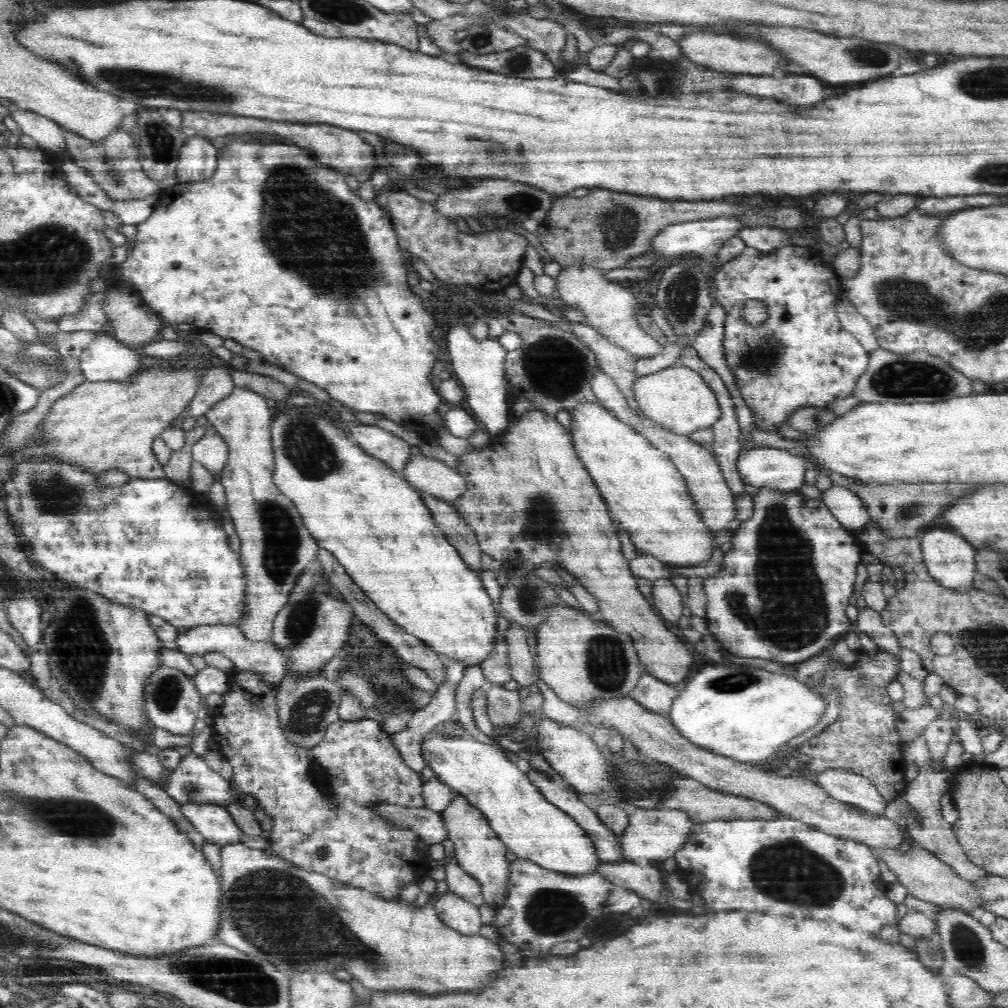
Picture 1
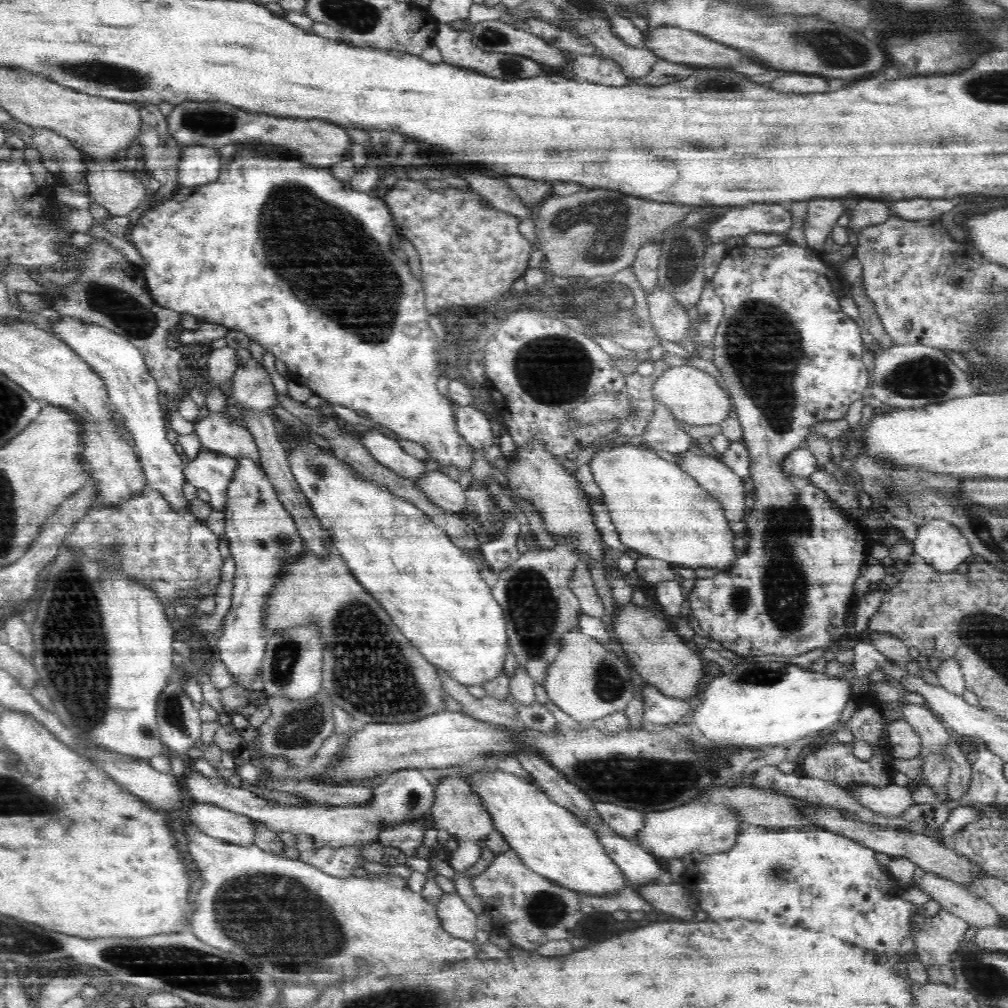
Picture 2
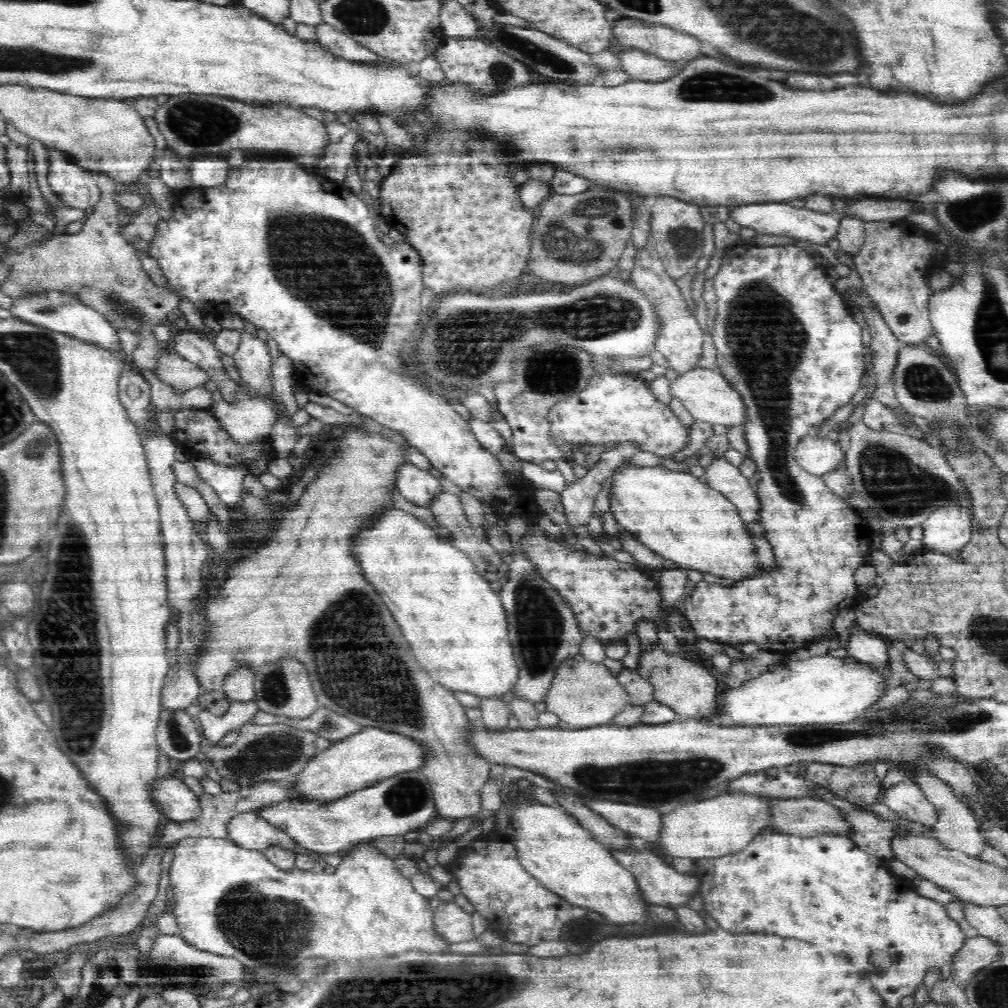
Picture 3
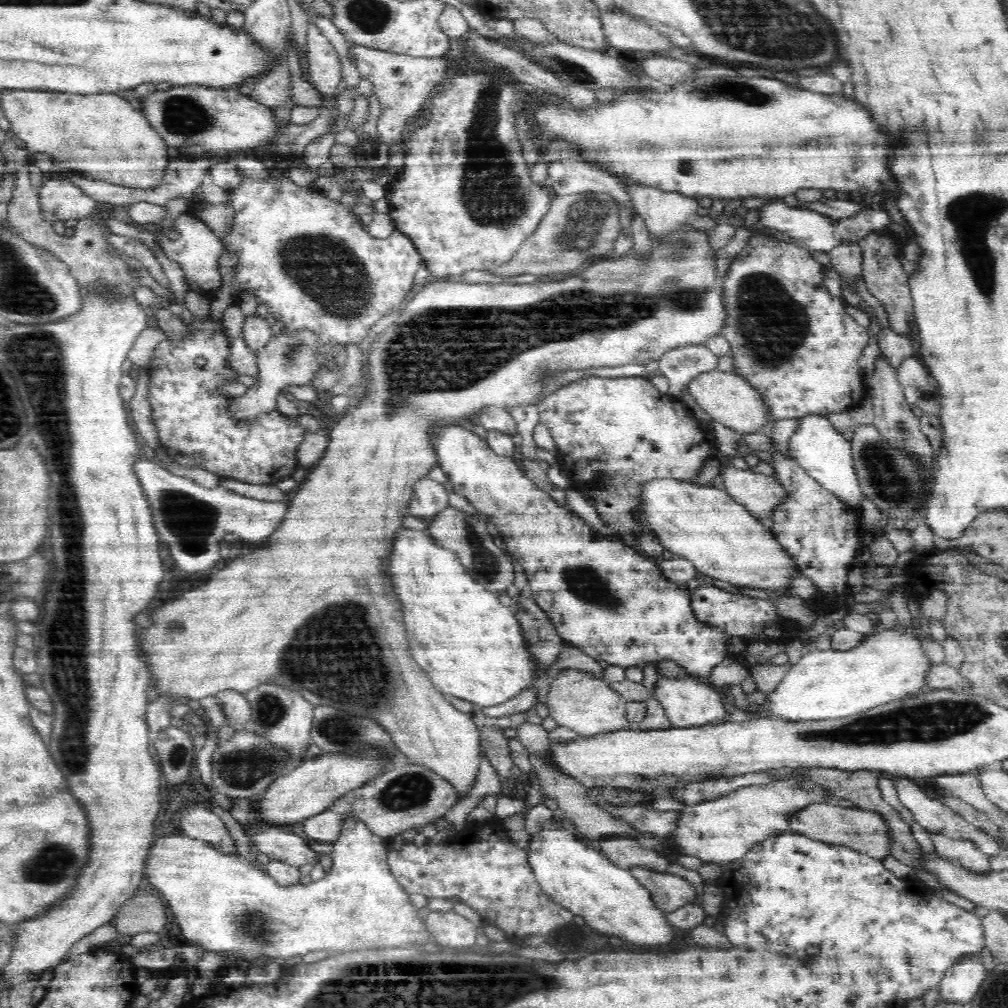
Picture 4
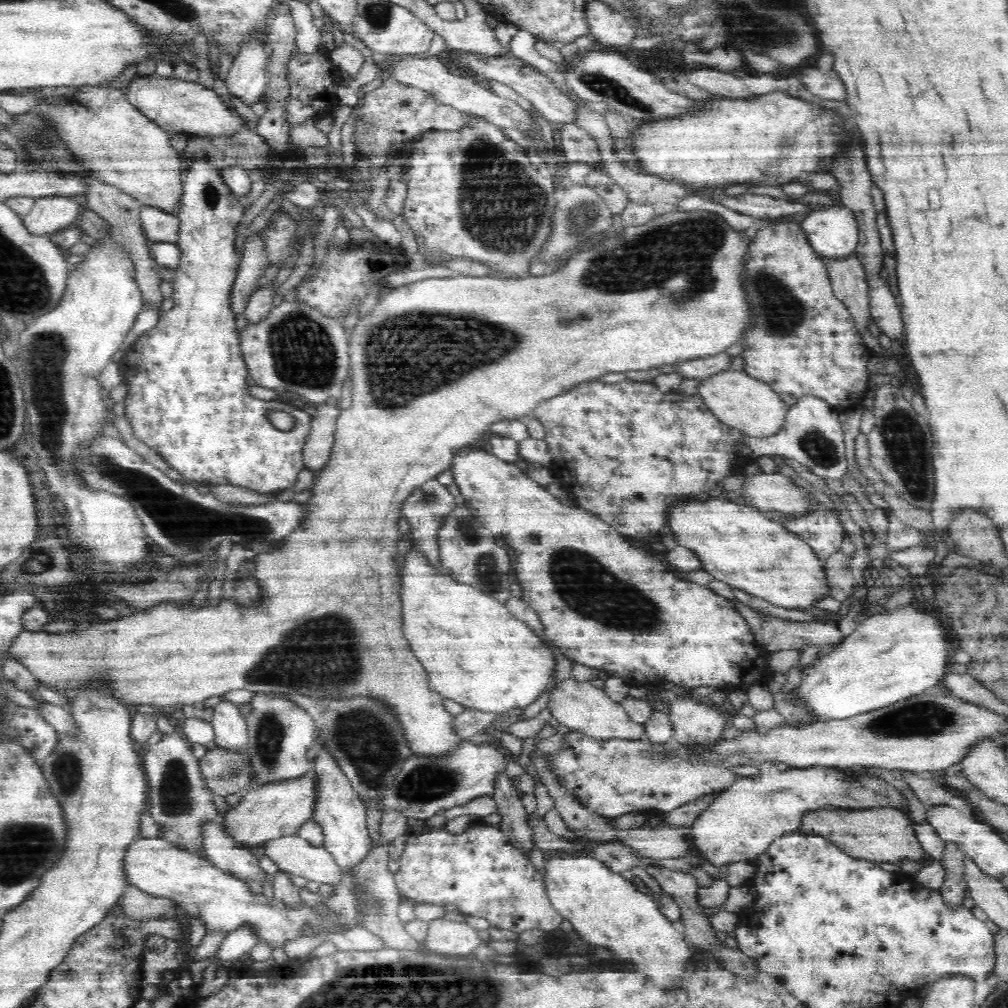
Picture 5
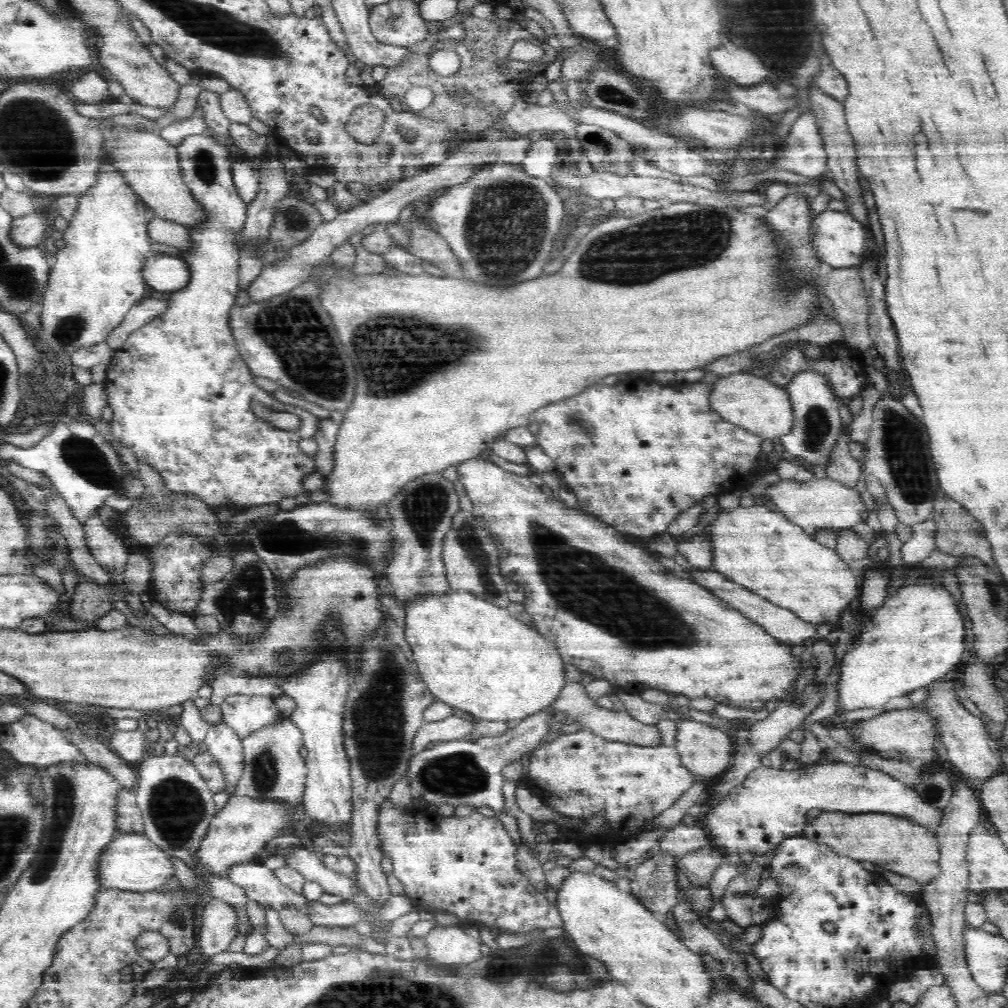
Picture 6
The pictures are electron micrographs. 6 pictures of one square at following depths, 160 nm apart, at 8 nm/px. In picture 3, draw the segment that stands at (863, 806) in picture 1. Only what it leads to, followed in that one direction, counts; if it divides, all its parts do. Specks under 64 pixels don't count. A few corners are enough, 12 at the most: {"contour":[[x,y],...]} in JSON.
{"contour":[[914,779],[887,788],[883,803],[932,828],[939,809]]}

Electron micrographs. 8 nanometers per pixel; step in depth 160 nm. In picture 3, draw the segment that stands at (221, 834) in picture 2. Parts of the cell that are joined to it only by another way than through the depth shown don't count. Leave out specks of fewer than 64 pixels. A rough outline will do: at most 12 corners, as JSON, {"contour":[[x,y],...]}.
{"contour":[[256,811],[229,822],[230,841],[264,852],[296,854],[298,841]]}

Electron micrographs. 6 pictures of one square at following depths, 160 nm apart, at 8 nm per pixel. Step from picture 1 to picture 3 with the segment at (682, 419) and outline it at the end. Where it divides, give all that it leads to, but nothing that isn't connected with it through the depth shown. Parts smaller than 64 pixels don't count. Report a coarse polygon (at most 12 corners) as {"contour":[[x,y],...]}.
{"contour":[[696,368],[671,394],[695,419],[747,423],[743,396],[720,371]]}

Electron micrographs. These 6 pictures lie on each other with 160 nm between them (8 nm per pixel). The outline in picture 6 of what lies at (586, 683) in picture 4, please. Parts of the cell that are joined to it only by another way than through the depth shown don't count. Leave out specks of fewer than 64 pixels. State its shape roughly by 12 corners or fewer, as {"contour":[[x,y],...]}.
{"contour":[[568,680],[560,713],[604,739],[640,748],[663,746],[658,726],[627,711],[600,708]]}

